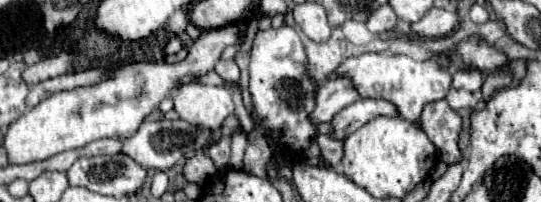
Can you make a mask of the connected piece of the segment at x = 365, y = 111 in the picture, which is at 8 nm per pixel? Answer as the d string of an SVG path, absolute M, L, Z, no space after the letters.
M359 99L357 103L345 107L331 123L335 129L335 139L349 137L353 131L369 123L371 119L385 115L385 117L397 117L397 107L385 99Z

